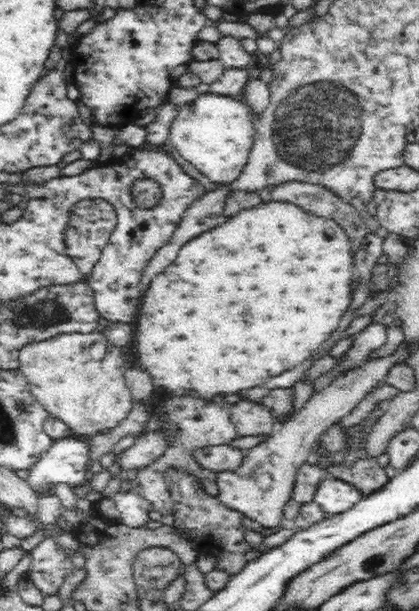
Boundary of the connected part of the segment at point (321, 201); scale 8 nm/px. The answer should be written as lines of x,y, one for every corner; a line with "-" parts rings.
287,180
285,183
275,184
274,186
259,190
259,193
261,194
263,202
283,200
284,202
297,204
297,206
301,206
303,210
311,211
311,213
315,213
315,215
334,219
345,229
345,233
349,235
350,240
354,243
354,253
361,247
361,243
363,243
363,239
365,239
365,234
368,232
363,217
361,217
357,209
348,202
349,198
341,197
321,184
313,185
312,183

